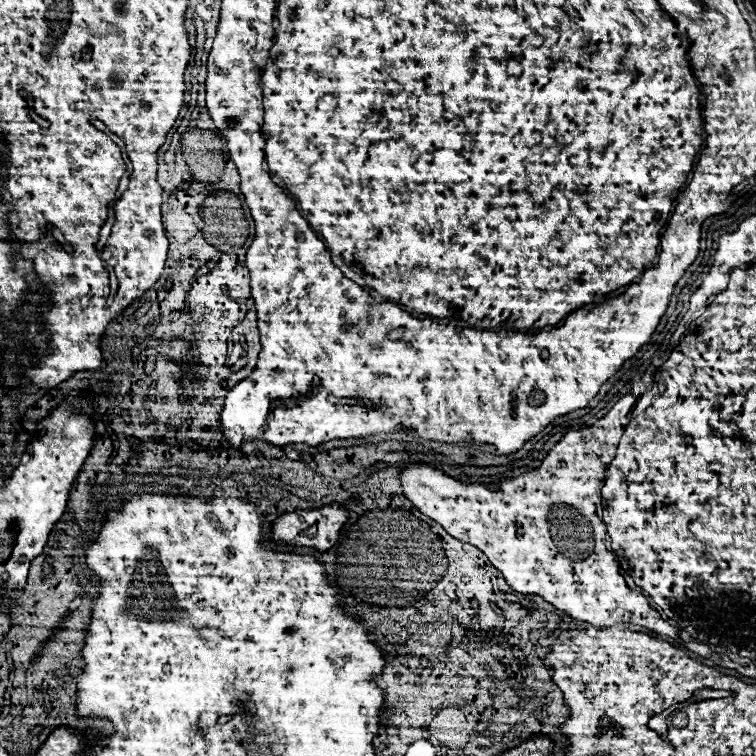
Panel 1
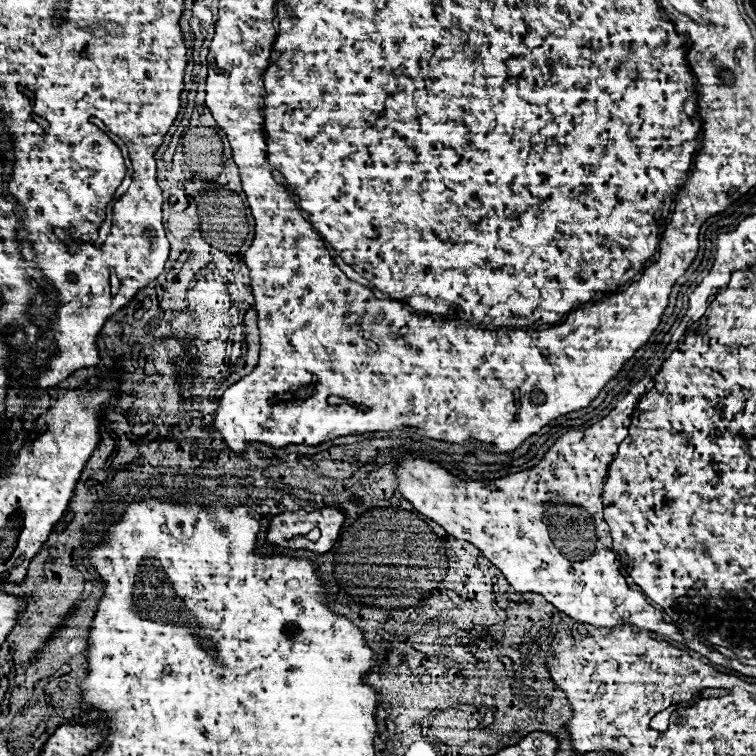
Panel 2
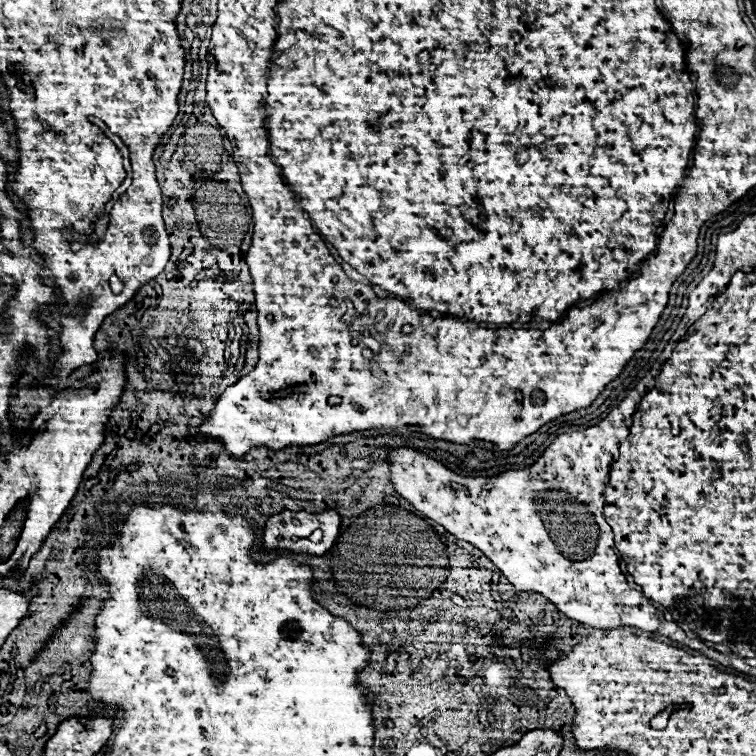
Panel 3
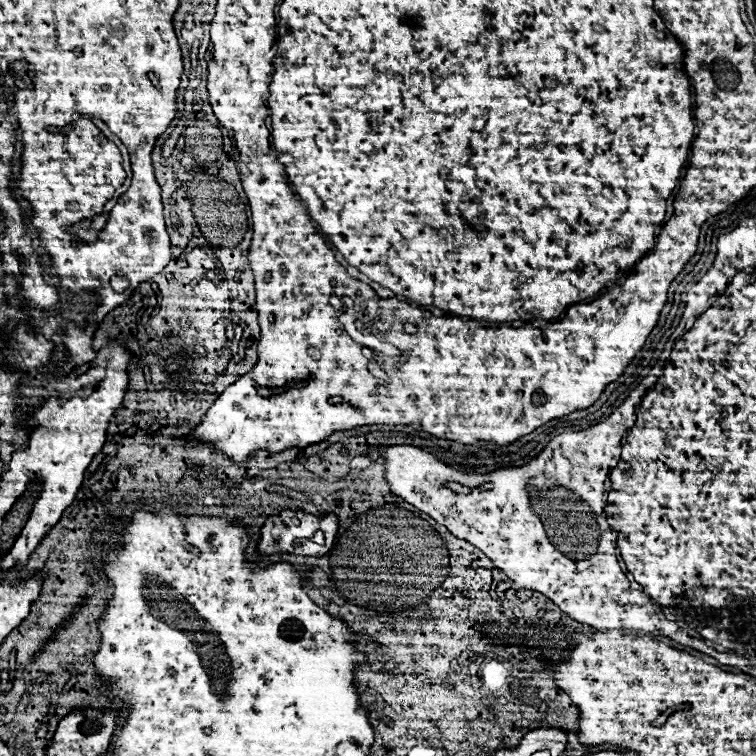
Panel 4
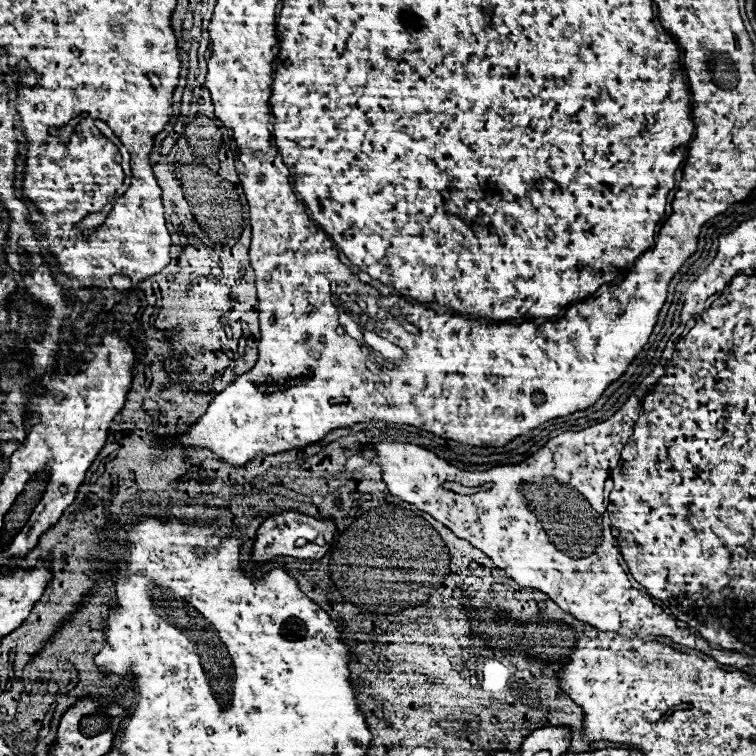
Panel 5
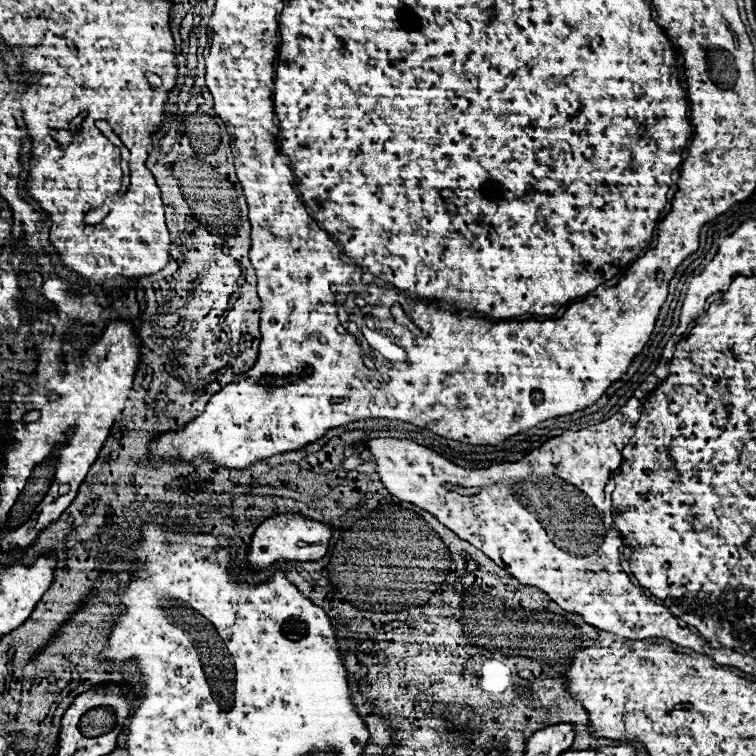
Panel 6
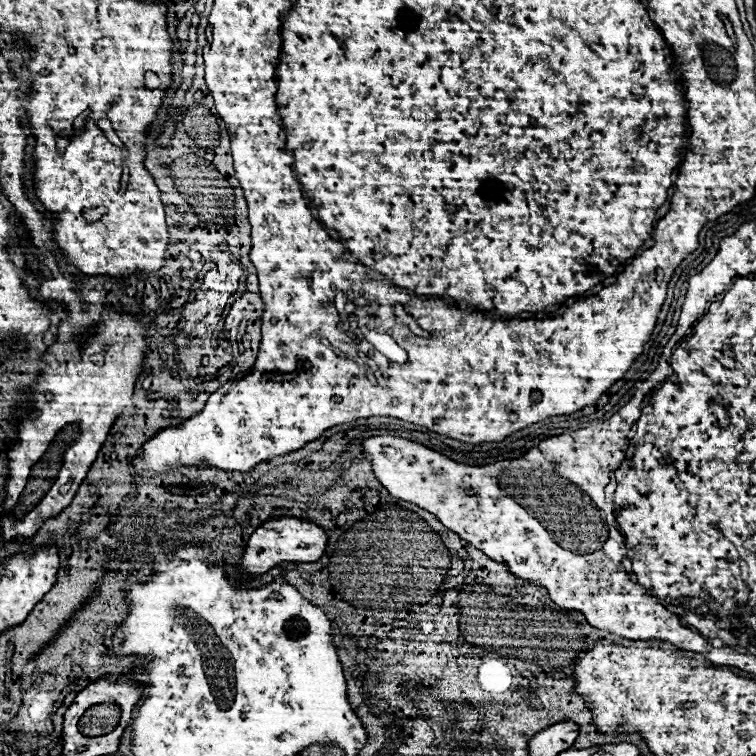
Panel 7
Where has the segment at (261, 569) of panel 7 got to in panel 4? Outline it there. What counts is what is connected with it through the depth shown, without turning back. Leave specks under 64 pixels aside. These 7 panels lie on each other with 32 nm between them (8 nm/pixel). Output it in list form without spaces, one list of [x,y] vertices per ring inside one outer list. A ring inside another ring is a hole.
[[[284,510],[278,516],[270,516],[264,526],[260,528],[260,542],[256,546],[258,556],[274,556],[274,554],[298,554],[298,556],[314,556],[322,558],[334,544],[334,536],[338,530],[338,520],[334,514],[328,516],[312,516],[304,512],[294,512],[294,510]],[[322,530],[324,532],[324,544],[312,544],[310,538]]]

